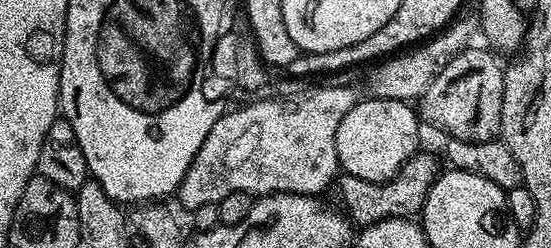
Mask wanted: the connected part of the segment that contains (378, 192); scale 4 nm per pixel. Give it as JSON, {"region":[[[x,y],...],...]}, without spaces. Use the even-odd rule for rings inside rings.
{"region":[[[424,152],[415,153],[415,156],[405,163],[393,180],[386,180],[384,183],[364,182],[355,175],[343,173],[336,182],[341,202],[339,205],[345,215],[360,228],[374,225],[388,218],[412,218],[421,213],[427,192],[437,175],[435,158]]]}

